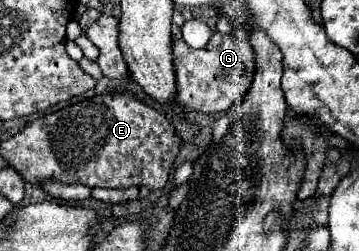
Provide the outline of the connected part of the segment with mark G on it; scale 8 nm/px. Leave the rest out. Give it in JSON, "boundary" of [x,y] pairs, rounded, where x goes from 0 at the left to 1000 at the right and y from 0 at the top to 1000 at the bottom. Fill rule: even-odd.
{"boundary":[[[596,131],[574,171],[574,187],[563,195],[535,195],[529,179],[513,171],[513,155],[485,155],[479,235],[485,235],[490,363],[496,363],[485,378],[485,410],[501,418],[513,442],[602,450],[641,434],[696,347],[708,299],[708,211],[691,187],[691,163],[663,131],[635,131],[635,139]]]}

